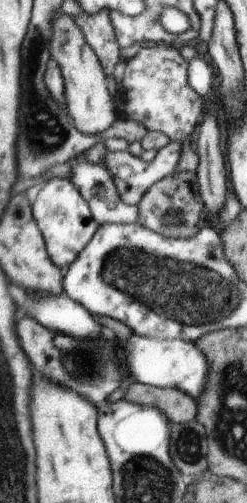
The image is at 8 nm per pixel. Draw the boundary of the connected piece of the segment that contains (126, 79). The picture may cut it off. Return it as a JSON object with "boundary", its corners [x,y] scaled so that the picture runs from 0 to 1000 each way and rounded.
{"boundary":[[[591,91],[559,99],[559,107],[502,131],[486,183],[470,187],[470,195],[486,235],[567,243],[591,262],[656,262],[696,282],[729,282],[745,270],[777,270],[794,262],[794,250],[826,227],[834,199],[769,175],[761,123],[696,91]]]}

